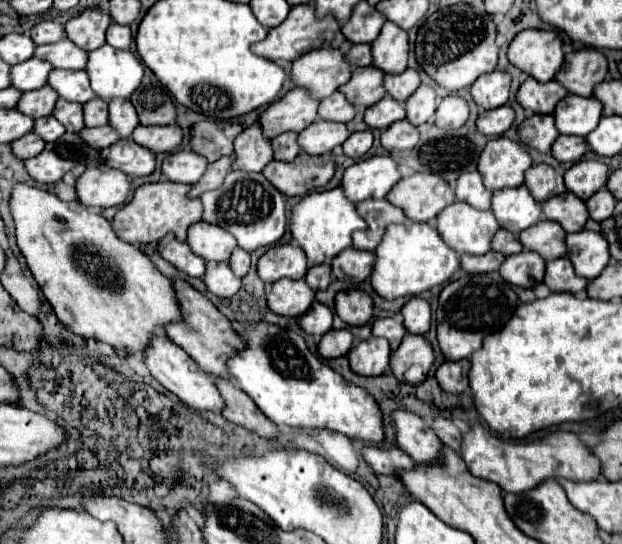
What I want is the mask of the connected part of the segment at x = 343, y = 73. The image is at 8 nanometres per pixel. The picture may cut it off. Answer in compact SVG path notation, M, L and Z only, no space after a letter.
M316 49L308 51L292 63L292 81L298 87L306 87L316 99L332 95L340 85L344 85L352 75L350 63L346 63L346 53L342 49Z

